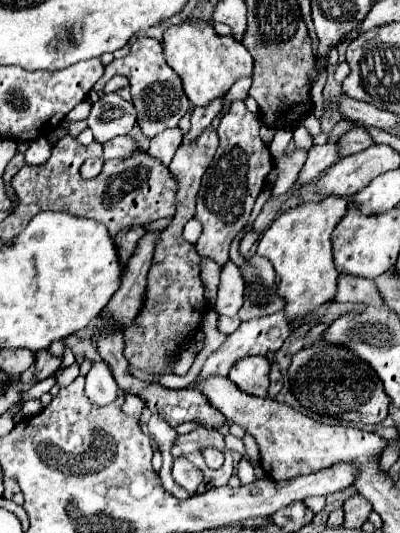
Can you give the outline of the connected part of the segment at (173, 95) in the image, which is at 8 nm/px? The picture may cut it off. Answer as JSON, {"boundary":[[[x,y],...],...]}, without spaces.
{"boundary":[[[147,36],[133,38],[131,40],[131,52],[129,52],[129,56],[125,56],[121,60],[113,60],[105,68],[105,74],[93,86],[93,90],[99,92],[101,86],[105,86],[117,74],[125,76],[129,80],[133,106],[137,110],[137,124],[141,126],[141,132],[147,138],[153,138],[153,136],[161,134],[167,128],[175,128],[179,124],[179,120],[185,116],[185,112],[191,108],[191,102],[189,102],[189,98],[185,98],[185,92],[181,88],[181,78],[165,62],[163,46],[161,46],[159,40],[147,38]]]}

